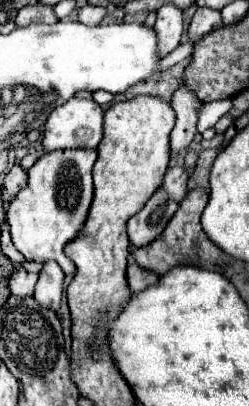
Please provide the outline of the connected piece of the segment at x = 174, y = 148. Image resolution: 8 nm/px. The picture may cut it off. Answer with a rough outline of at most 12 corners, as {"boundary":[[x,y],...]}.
{"boundary":[[181,84],[169,104],[177,114],[171,152],[189,146],[197,134],[203,102]]}

